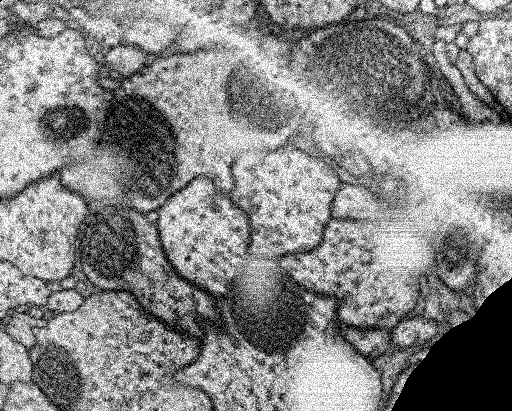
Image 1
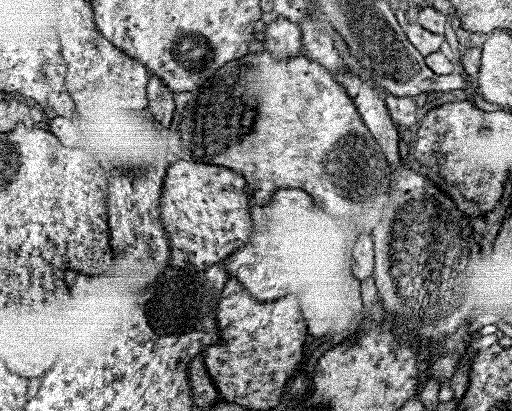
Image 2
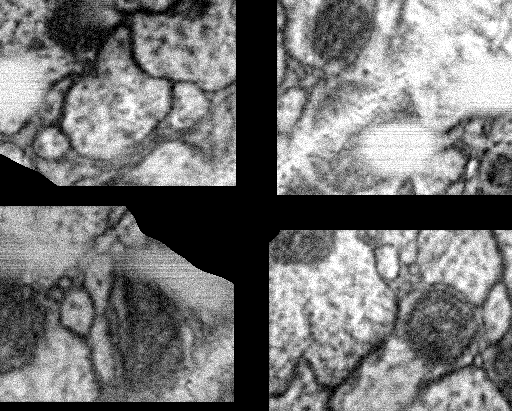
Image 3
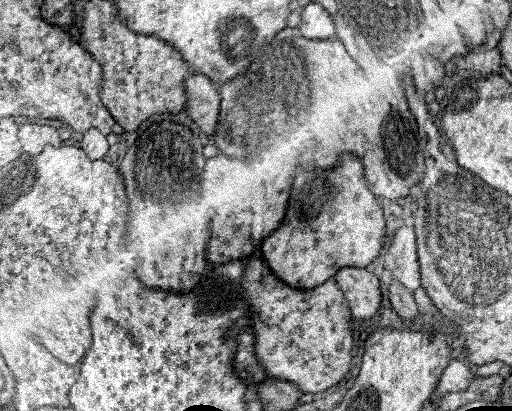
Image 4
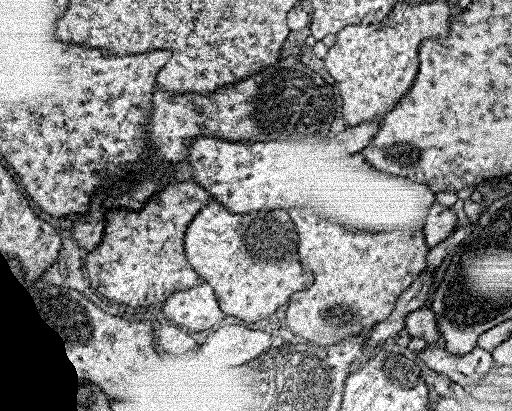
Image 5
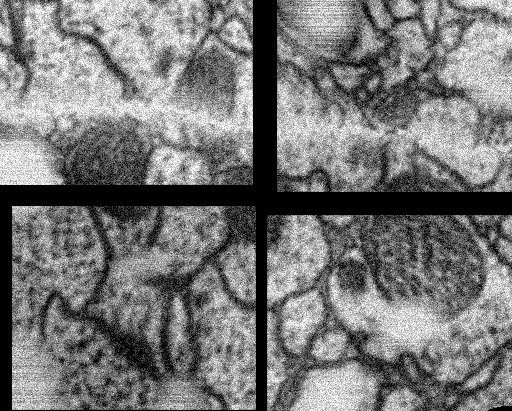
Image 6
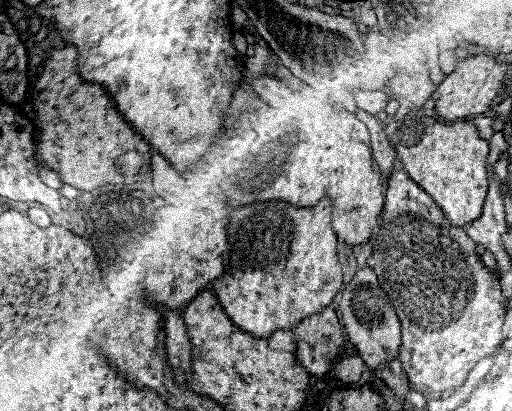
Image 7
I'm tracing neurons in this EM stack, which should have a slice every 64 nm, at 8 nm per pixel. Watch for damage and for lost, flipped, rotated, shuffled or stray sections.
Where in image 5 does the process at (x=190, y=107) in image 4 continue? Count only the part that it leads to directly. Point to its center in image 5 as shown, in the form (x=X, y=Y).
(x=351, y=141)

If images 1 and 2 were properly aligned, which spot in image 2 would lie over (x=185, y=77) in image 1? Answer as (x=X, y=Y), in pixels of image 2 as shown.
(x=306, y=93)

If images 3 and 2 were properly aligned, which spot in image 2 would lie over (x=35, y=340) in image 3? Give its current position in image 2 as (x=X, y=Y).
(x=263, y=95)

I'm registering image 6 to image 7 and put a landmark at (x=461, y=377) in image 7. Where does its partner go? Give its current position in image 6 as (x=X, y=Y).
(x=480, y=360)

